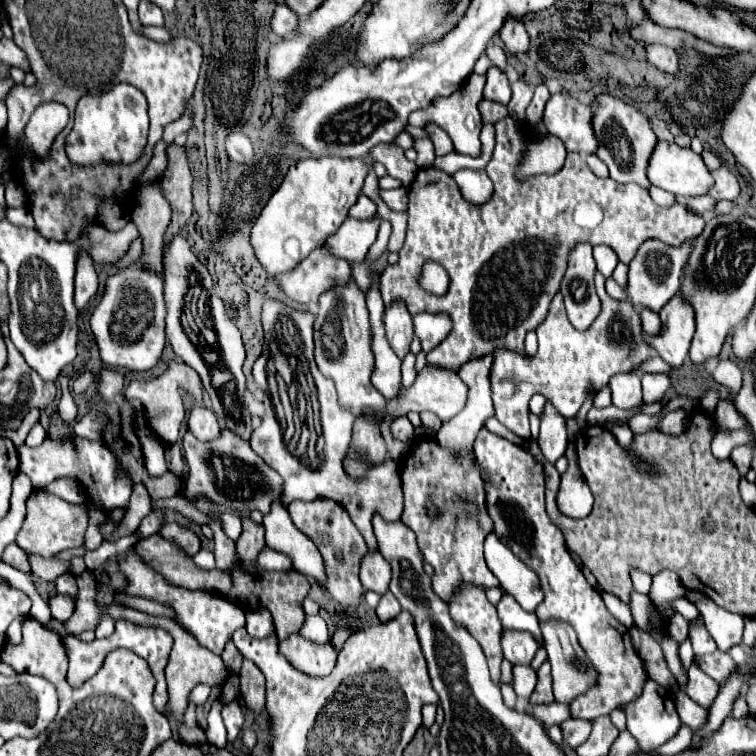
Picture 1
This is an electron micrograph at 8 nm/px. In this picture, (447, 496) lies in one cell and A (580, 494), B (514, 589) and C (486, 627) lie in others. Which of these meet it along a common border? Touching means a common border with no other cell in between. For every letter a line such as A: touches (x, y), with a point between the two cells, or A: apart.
A: apart
B: touches (486, 562)
C: touches (462, 588)

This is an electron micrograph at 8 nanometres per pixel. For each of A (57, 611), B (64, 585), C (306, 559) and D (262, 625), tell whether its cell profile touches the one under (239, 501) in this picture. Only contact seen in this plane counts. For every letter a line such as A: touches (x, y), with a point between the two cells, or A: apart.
A: apart
B: apart
C: touches (272, 504)
D: apart

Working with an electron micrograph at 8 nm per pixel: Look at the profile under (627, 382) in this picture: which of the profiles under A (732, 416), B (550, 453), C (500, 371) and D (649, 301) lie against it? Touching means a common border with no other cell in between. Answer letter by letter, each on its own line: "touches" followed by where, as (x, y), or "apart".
A: apart
B: apart
C: touches (619, 373)
D: apart

